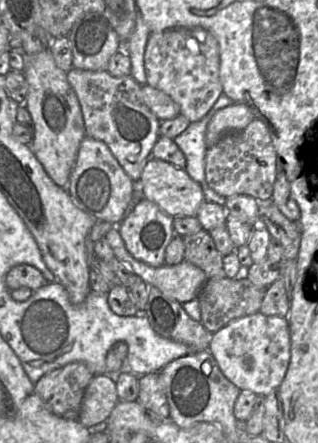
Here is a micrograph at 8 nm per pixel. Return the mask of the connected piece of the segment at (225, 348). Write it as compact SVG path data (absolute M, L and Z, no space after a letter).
M258 311L235 319L212 333L208 350L214 356L224 376L241 391L267 396L272 390L278 389L289 366L291 340L288 317L268 316Z

